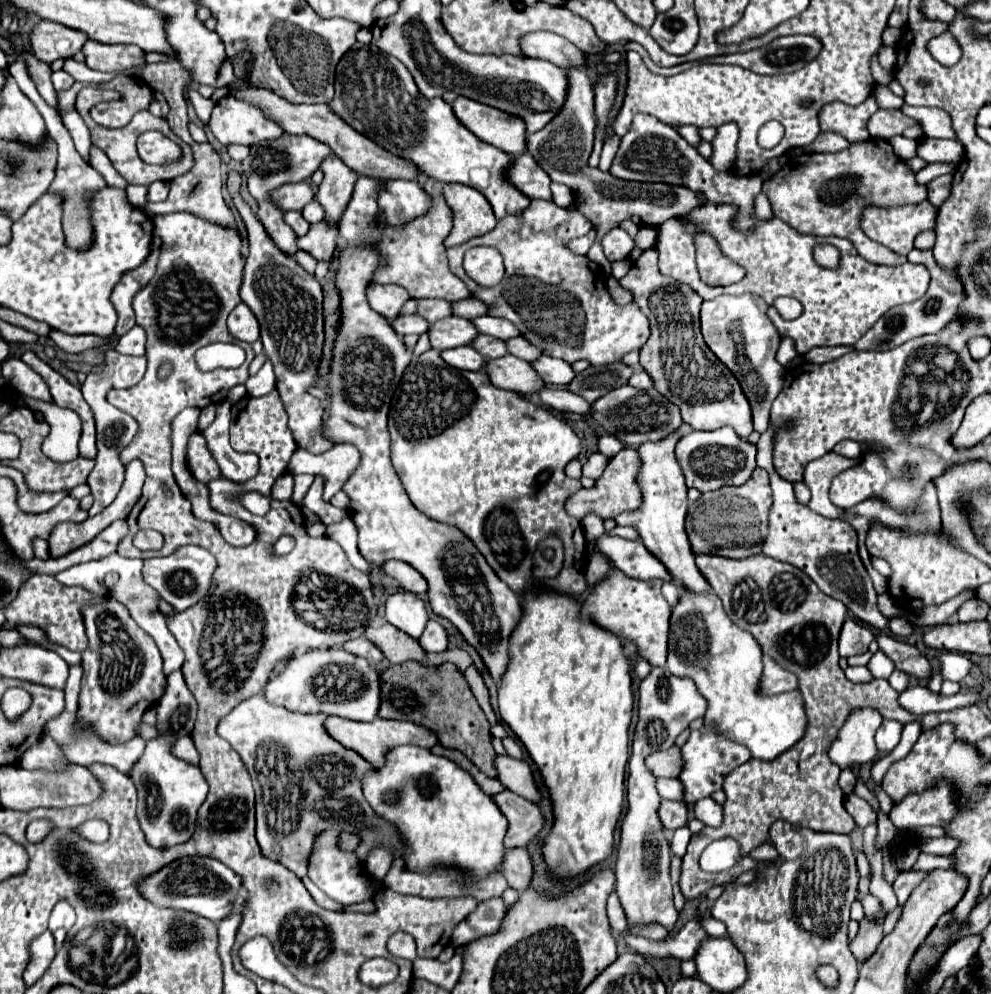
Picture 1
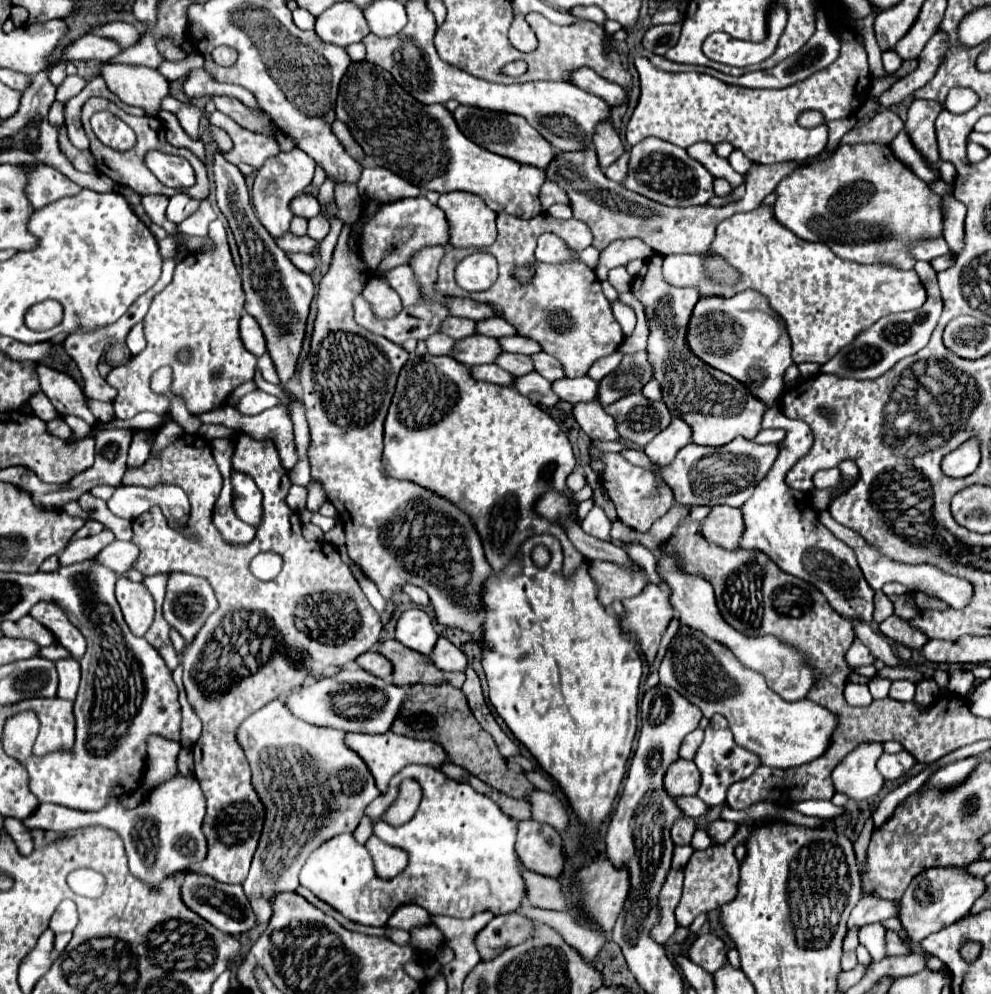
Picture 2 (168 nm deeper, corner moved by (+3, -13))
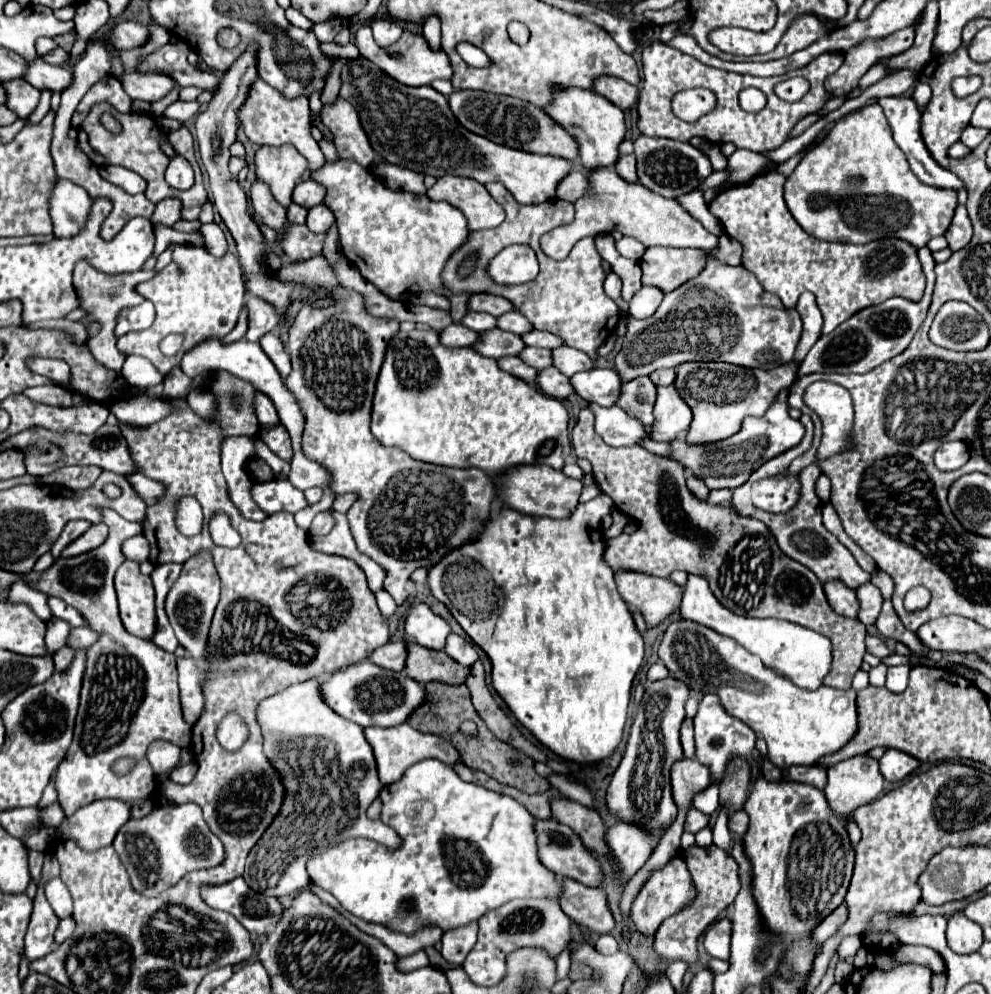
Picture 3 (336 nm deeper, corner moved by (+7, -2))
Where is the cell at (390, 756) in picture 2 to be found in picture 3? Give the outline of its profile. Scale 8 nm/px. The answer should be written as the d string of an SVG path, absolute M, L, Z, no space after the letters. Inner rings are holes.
M406 722L398 724L396 728L364 728L364 736L366 736L366 740L370 742L370 746L374 750L378 776L380 776L380 782L384 786L400 780L402 774L406 772L406 768L412 766L414 762L420 762L420 760L426 760L426 758L438 758L440 762L452 766L460 760L460 754L456 752L456 748L450 742L446 742L442 736L418 732Z

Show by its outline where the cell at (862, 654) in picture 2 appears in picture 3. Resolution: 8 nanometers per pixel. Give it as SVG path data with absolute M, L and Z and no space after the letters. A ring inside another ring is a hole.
M866 636L866 652L874 654L874 656L878 656L878 658L886 658L888 654L892 654L892 652L886 648L886 644L884 644L880 638L876 638L876 636Z

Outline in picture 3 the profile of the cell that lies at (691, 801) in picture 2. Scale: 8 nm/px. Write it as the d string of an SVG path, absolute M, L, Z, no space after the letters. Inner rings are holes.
M710 784L702 794L694 796L694 808L698 808L704 814L714 814L718 810L718 786Z

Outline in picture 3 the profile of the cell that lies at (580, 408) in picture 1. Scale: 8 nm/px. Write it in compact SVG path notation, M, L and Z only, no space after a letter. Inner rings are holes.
M594 402L588 404L594 418L596 418L596 432L606 440L610 446L634 446L638 440L648 436L642 422L636 418L630 418L622 408L618 406L594 406Z

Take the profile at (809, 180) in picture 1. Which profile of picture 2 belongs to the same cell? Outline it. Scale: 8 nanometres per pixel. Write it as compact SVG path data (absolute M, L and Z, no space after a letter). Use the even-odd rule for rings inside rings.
M880 143L840 145L828 161L798 165L778 183L776 193L778 199L774 203L774 215L784 223L784 227L790 227L790 231L800 239L828 245L834 255L854 263L892 263L898 265L898 269L912 269L916 259L908 253L908 245L918 239L942 237L942 197L928 185L922 185L922 181L918 181L918 177L914 177L914 173L910 173L894 153L890 153L890 147Z

